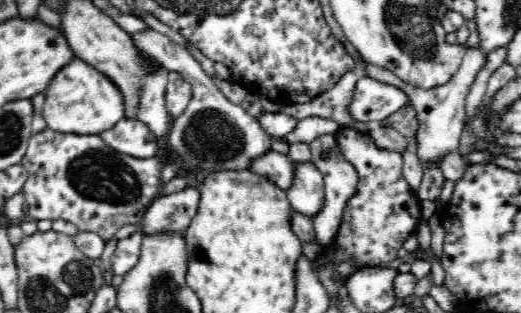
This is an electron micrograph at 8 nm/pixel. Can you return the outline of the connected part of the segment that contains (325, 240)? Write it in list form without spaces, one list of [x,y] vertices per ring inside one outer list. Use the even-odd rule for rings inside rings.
[[[328,134],[321,138],[316,138],[309,145],[309,148],[311,149],[313,163],[319,168],[319,172],[324,177],[324,204],[322,204],[320,212],[317,212],[317,215],[311,218],[313,229],[315,230],[315,240],[318,240],[317,244],[324,248],[332,245],[338,234],[346,204],[354,196],[358,186],[358,173],[356,173],[354,165],[342,157],[335,135]]]

